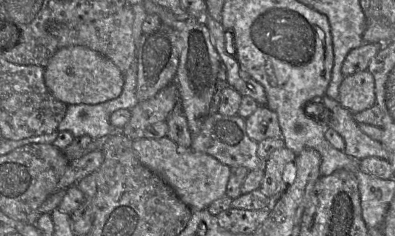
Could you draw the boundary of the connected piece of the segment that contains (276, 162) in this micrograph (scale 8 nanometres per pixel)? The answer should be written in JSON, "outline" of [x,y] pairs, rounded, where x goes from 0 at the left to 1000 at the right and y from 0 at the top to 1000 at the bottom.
{"outline":[[[709,627],[686,648],[666,691],[668,746],[658,805],[686,847],[701,843],[729,788],[729,754],[716,763],[716,725],[729,691],[744,691],[749,653],[729,627]]]}

